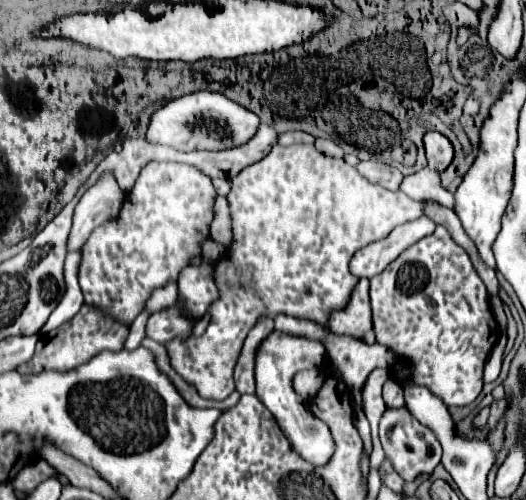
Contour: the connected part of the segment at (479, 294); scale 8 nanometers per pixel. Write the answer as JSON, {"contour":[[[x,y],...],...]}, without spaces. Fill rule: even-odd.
{"contour":[[[437,226],[433,234],[421,238],[393,260],[391,266],[377,274],[377,278],[371,278],[371,308],[377,342],[399,354],[399,362],[391,370],[399,382],[413,380],[421,386],[429,386],[429,390],[445,400],[447,406],[467,406],[481,394],[483,366],[499,340],[499,328],[489,304],[487,288],[473,268],[469,254],[443,226]]]}

